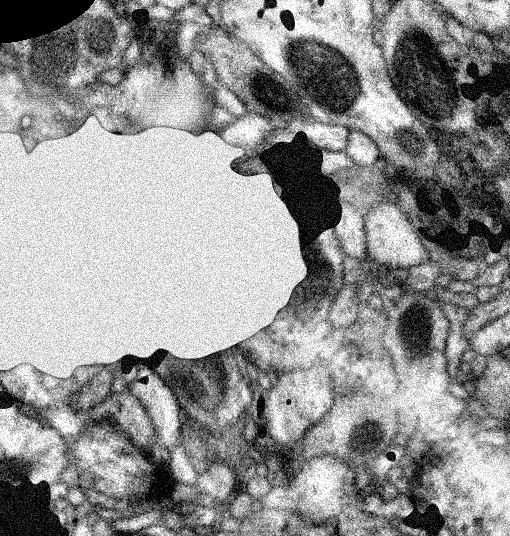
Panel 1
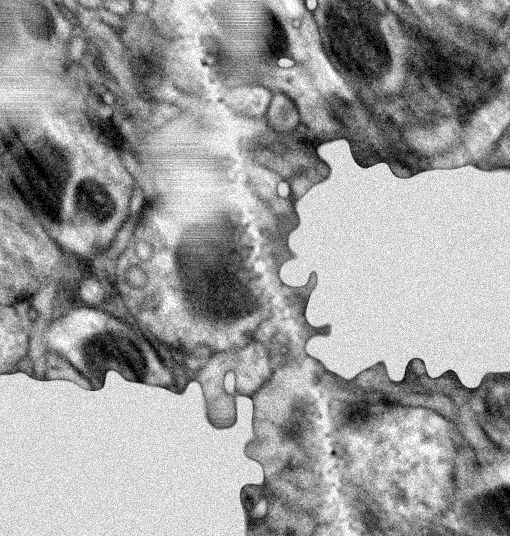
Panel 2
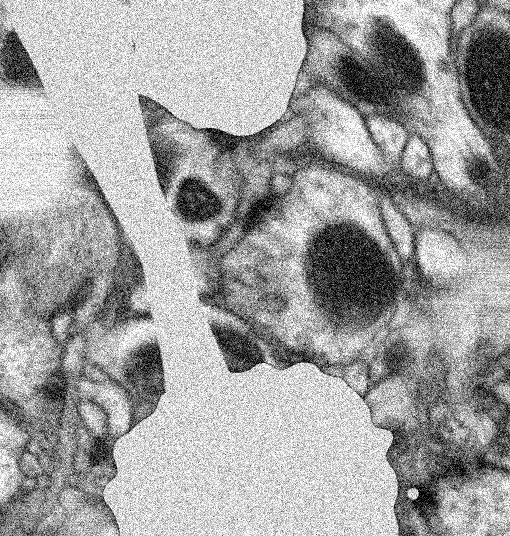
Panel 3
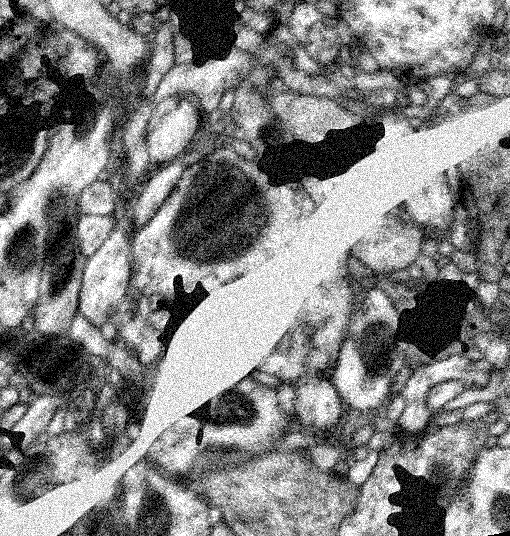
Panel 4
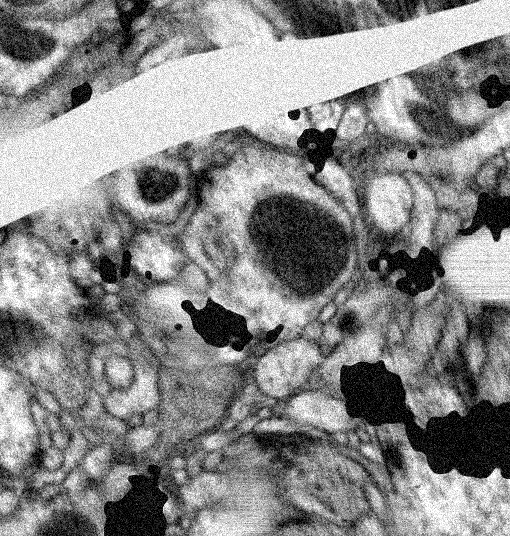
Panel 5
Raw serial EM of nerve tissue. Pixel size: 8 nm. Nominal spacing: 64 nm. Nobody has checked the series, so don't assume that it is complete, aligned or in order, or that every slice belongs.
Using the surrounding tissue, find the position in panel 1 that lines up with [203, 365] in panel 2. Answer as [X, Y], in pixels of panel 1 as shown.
[273, 385]

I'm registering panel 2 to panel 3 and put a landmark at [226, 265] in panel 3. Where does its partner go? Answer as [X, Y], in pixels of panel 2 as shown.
[121, 266]

